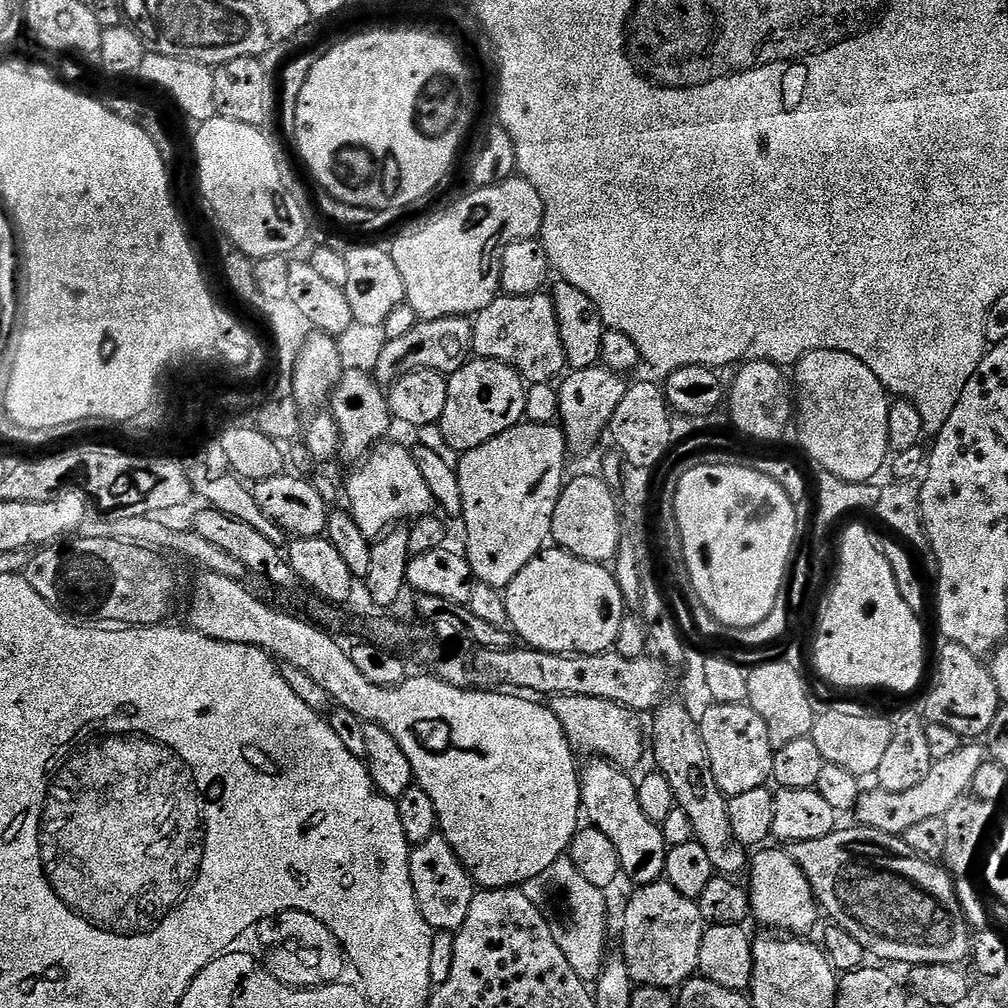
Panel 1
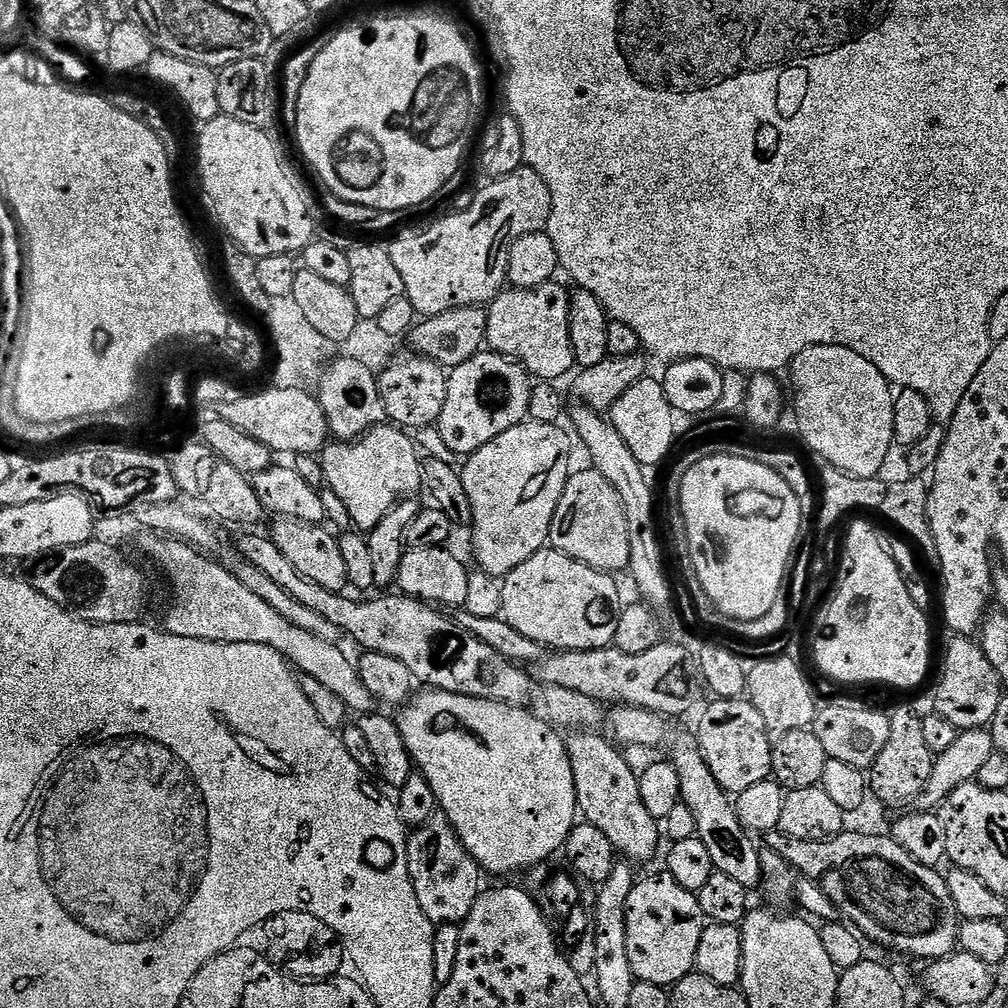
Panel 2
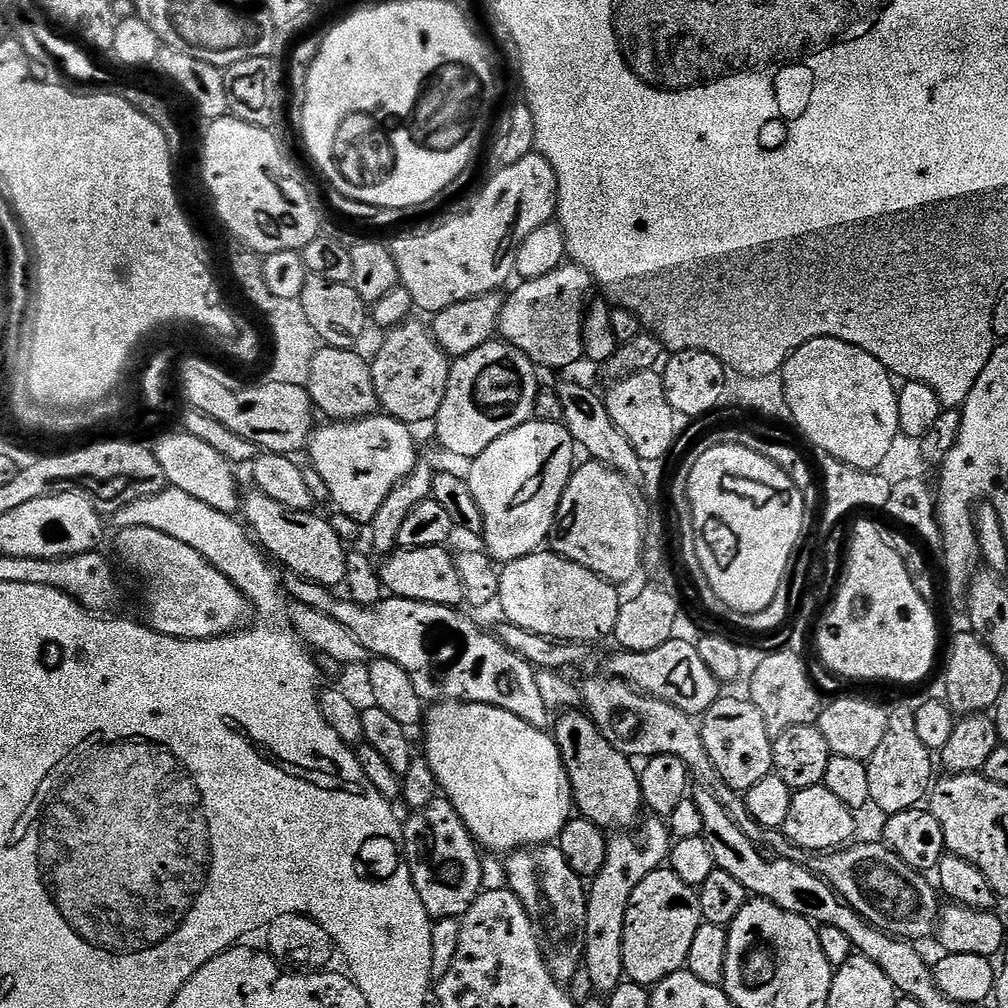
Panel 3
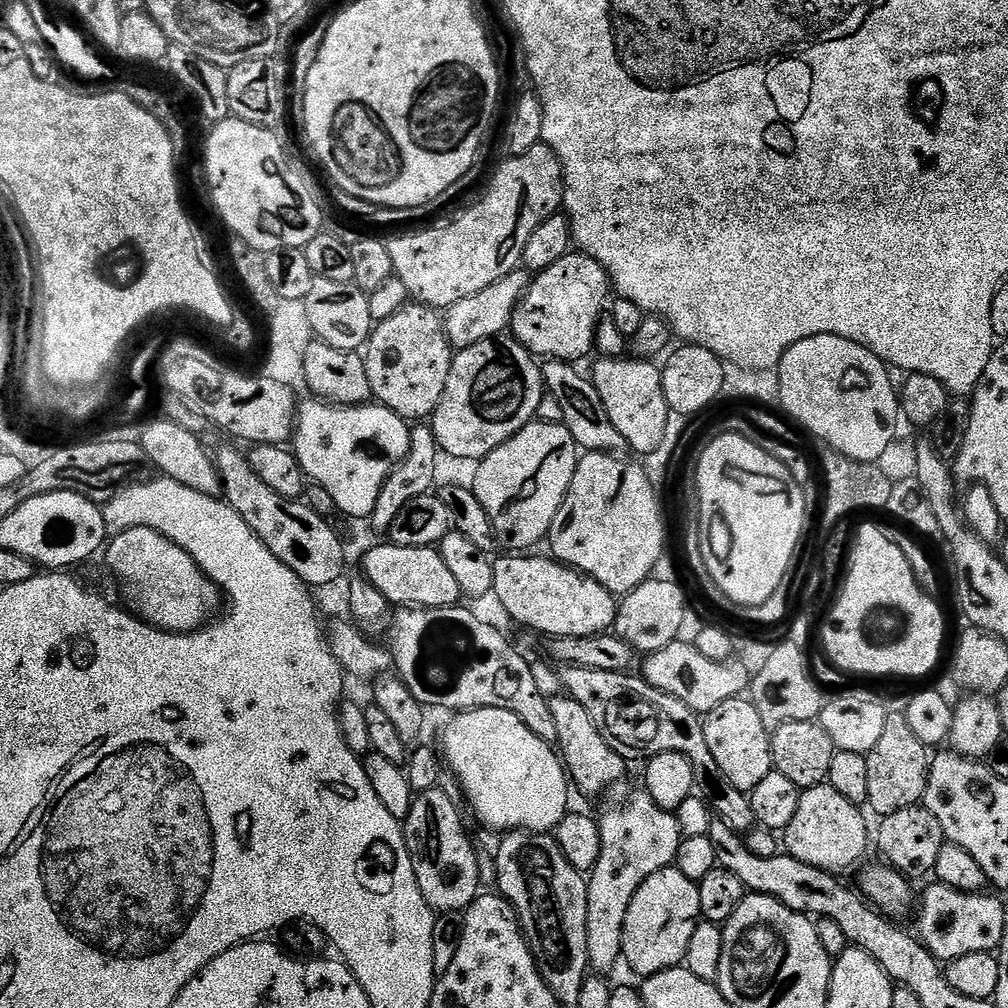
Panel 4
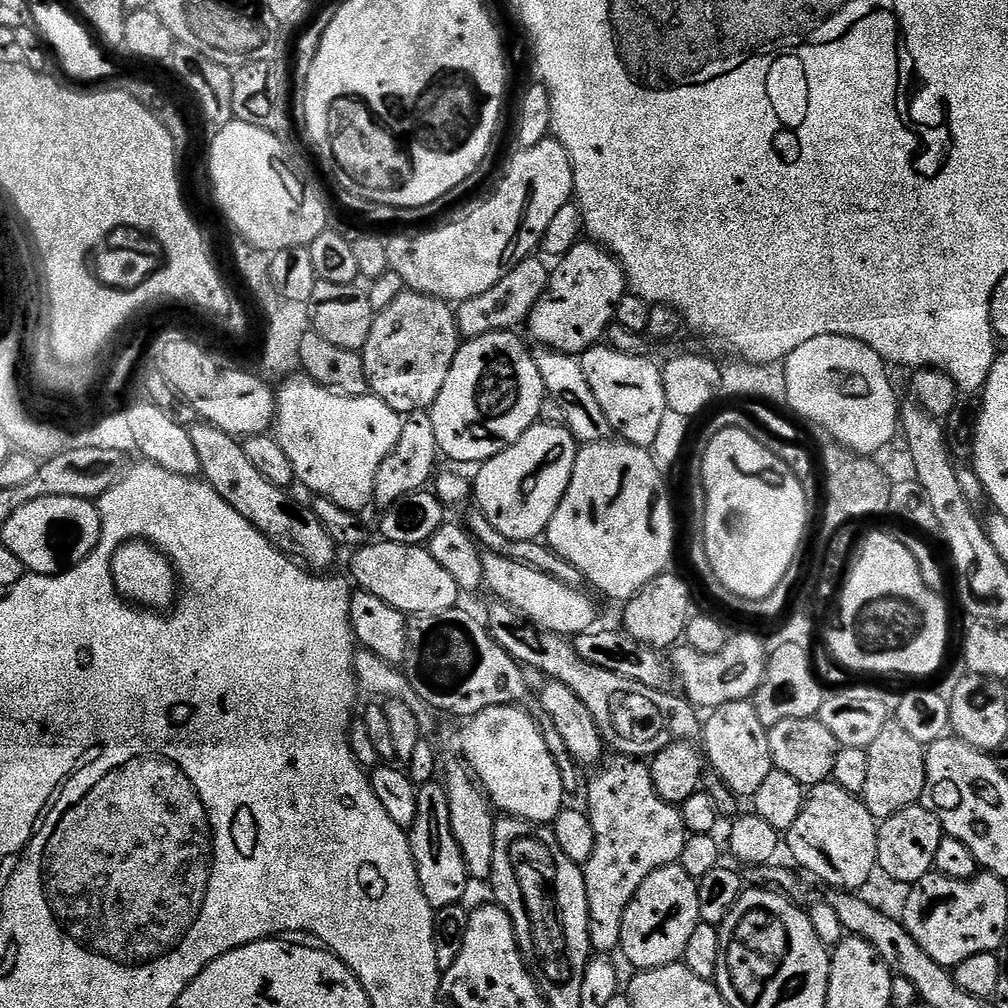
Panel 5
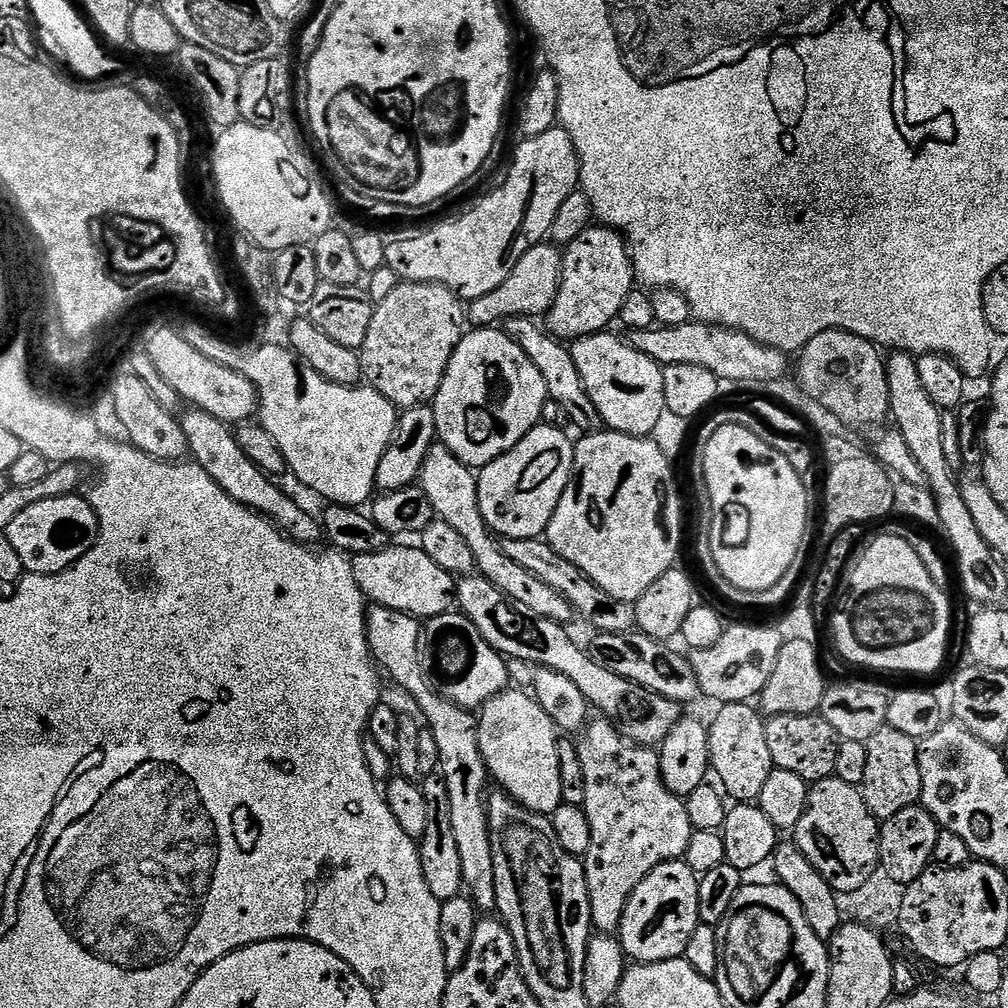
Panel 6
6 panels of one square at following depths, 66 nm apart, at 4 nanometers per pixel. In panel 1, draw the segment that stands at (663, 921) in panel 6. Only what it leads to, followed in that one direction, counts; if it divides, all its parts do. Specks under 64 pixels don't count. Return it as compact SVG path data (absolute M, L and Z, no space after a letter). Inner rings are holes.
M667 882L646 884L635 889L632 901L624 908L624 949L622 955L630 970L633 985L658 986L669 990L679 989L697 975L700 963L698 954L706 927L697 901L686 898Z

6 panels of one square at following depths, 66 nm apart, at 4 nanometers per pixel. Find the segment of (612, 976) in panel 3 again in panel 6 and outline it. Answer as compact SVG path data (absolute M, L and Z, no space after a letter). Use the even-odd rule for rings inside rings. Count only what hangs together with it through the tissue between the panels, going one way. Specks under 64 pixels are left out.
M596 718L585 727L576 749L586 782L586 798L582 807L586 818L590 818L590 850L586 850L582 863L586 890L590 894L592 926L597 933L616 934L620 930L626 902L630 894L638 890L638 882L642 882L650 870L662 866L667 860L681 859L694 829L683 799L666 790L662 782L660 754L655 747L625 740L609 720Z

